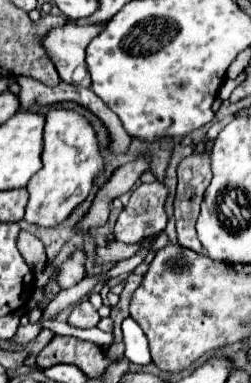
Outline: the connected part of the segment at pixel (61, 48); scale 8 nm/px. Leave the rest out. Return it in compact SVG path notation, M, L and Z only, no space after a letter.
M107 20L99 24L85 24L79 26L75 22L67 22L65 26L53 28L43 36L43 48L51 62L55 64L59 76L63 82L73 84L73 70L81 64L85 64L85 48L89 42L103 32Z

